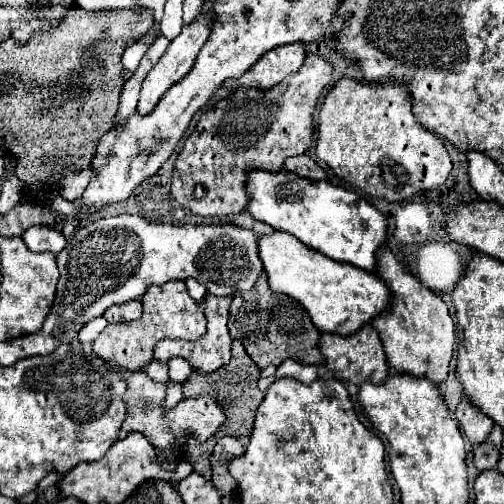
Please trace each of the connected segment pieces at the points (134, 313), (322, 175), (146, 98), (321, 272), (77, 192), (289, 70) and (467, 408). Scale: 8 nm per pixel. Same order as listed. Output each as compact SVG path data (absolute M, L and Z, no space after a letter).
M136 299L136 301L126 301L124 305L112 305L112 309L108 309L108 313L104 313L104 317L108 319L108 323L140 319L142 317L142 301Z
M296 155L296 157L288 157L284 167L288 171L294 171L298 173L298 177L304 177L304 179L312 179L312 181L320 181L320 179L326 179L326 171L314 161L310 159L308 155Z
M204 13L204 15L198 17L192 25L184 25L184 27L182 27L182 33L168 45L168 49L166 49L166 53L162 55L162 59L152 67L152 71L146 75L146 79L144 79L144 83L142 83L140 101L138 101L138 109L136 109L140 115L152 113L154 107L158 105L158 101L162 99L162 95L164 95L174 83L178 83L178 81L192 69L198 51L202 49L204 41L208 39L208 33L210 33L208 23L210 23L210 15Z
M286 231L258 235L258 253L268 275L270 289L284 293L304 305L312 323L320 331L350 335L390 305L390 291L374 273L368 273L350 263L334 261L306 247Z
M86 167L76 179L72 179L72 181L64 181L64 191L62 191L64 199L68 199L68 201L76 201L76 199L80 199L92 177L96 177L96 169L94 169L94 167Z
M292 43L292 45L282 45L272 51L268 51L244 77L238 79L242 87L256 87L256 89L270 89L278 85L284 77L296 73L306 59L304 45L302 43Z
M462 397L462 401L458 403L456 419L458 419L462 431L466 433L466 437L470 439L470 443L486 441L486 437L490 435L492 425L494 425L488 415L484 415L472 401L468 401L468 397Z

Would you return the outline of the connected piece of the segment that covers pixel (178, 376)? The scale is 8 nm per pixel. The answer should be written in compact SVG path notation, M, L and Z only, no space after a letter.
M172 359L168 361L168 369L170 369L170 381L174 383L182 383L194 369L190 367L190 363L186 363L184 359Z

